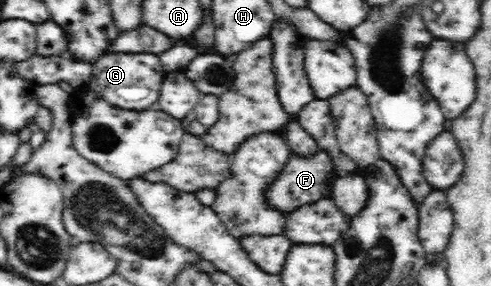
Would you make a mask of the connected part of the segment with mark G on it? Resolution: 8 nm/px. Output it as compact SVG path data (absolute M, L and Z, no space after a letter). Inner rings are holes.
M107 53L95 61L93 76L90 76L86 87L97 96L103 97L109 104L122 109L155 108L159 100L162 82L166 76L161 76L163 65L158 55L151 53ZM143 84L143 86L141 86ZM147 88L147 90L143 90Z

